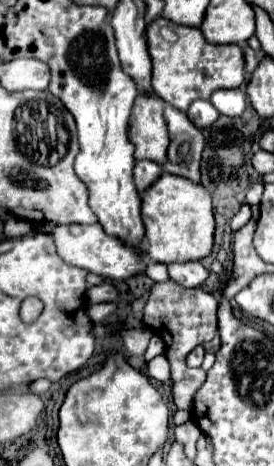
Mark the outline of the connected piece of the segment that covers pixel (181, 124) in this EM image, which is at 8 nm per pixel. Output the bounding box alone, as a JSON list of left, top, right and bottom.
[162,105,204,183]

